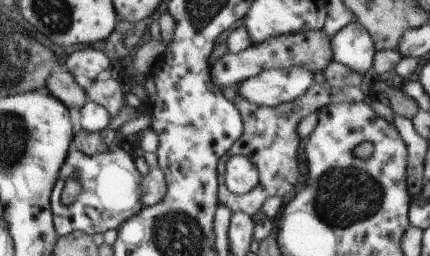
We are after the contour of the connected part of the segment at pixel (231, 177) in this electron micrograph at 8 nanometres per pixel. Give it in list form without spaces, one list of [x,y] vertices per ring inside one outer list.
[[[231,156],[224,165],[225,187],[235,195],[243,195],[259,184],[258,173],[246,157]]]

